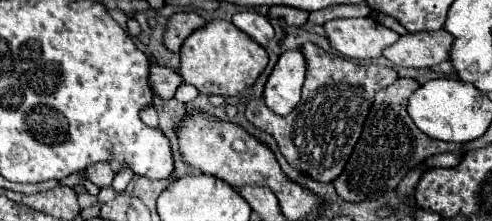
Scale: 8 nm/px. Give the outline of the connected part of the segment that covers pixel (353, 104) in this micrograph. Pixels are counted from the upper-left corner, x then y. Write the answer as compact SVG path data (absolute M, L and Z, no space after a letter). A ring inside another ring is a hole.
M311 42L303 44L301 52L307 60L301 106L291 116L279 116L265 104L263 98L257 98L247 104L245 116L251 124L275 136L281 154L293 168L313 176L319 182L333 182L345 168L353 146L361 136L363 122L369 114L375 94L391 86L399 78L399 74L393 68L385 66L355 64L351 60L325 52ZM339 100L347 106L339 108Z

